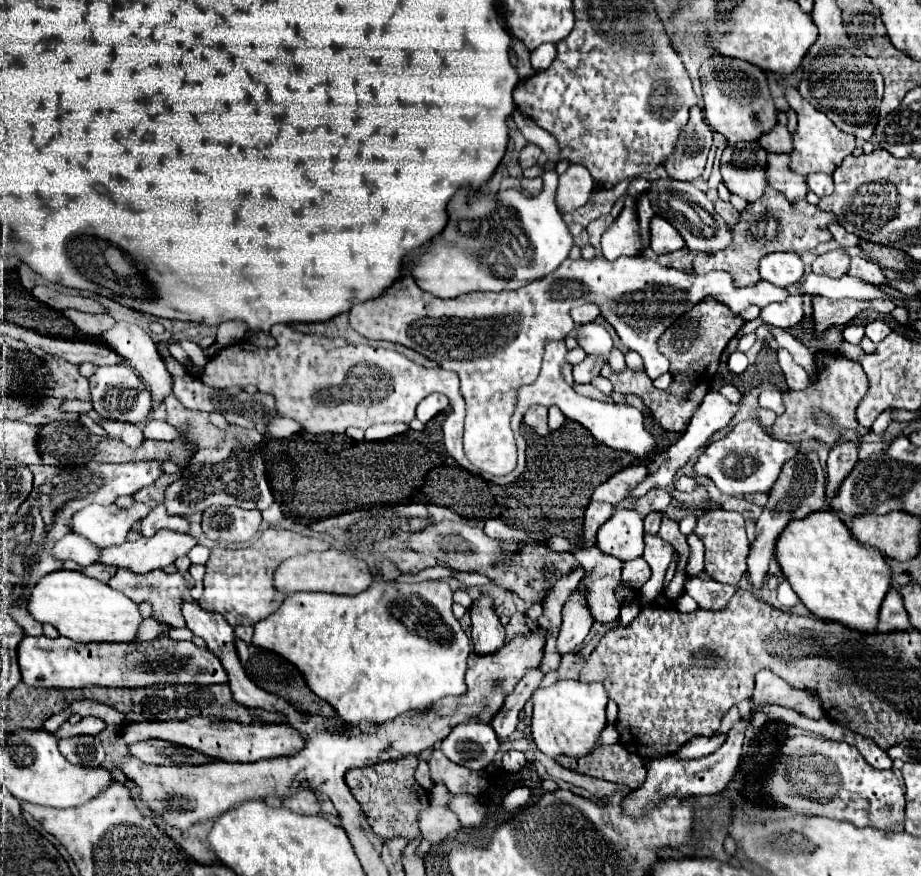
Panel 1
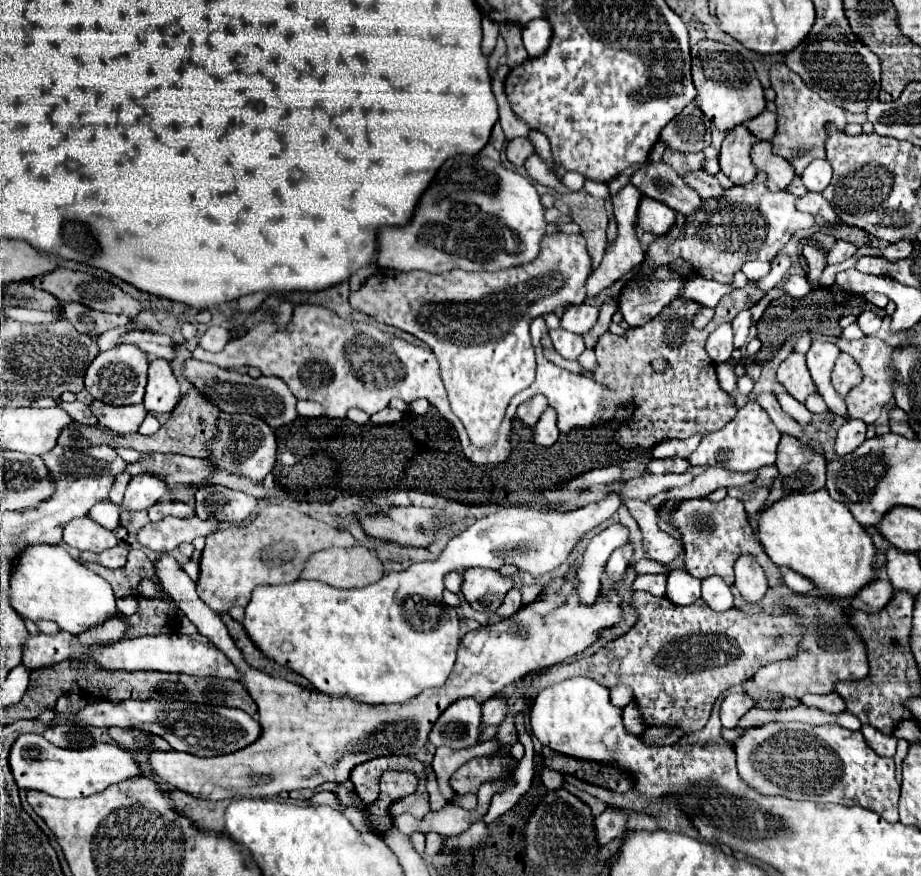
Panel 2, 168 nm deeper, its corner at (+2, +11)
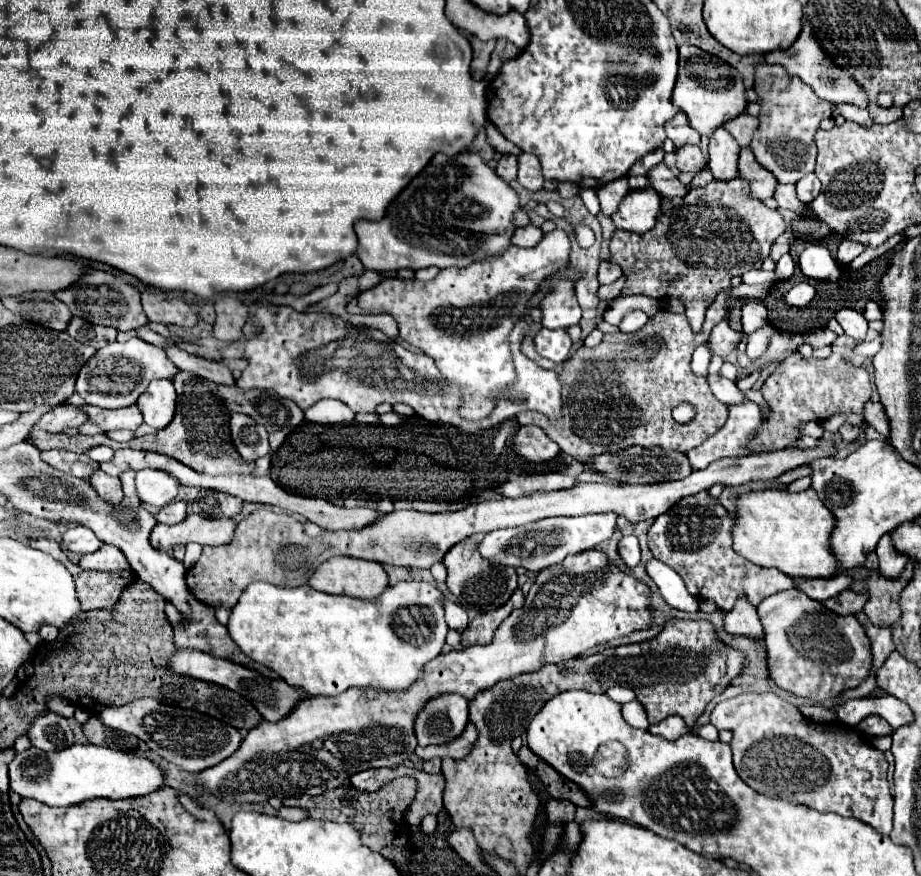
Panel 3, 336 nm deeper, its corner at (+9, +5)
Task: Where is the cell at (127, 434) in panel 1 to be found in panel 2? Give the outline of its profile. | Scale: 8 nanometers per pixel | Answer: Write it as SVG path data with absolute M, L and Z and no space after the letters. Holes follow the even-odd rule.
M92 401L88 407L94 413L94 417L98 419L98 425L102 425L114 433L120 433L120 435L138 431L140 423L148 415L148 411L144 409L142 403L116 407L116 405L108 405L104 401Z

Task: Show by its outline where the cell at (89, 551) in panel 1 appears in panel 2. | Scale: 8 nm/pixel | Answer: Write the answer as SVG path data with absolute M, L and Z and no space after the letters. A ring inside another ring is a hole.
M90 517L70 521L64 527L64 541L78 551L92 551L92 553L102 553L104 549L110 549L118 543L114 533L110 533Z

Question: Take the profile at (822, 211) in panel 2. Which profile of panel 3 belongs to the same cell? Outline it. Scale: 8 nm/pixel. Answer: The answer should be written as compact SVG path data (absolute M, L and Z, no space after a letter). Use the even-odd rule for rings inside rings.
M779 185L777 191L775 191L775 199L777 199L781 209L789 209L789 211L801 215L801 217L807 213L807 205L797 199L793 185Z

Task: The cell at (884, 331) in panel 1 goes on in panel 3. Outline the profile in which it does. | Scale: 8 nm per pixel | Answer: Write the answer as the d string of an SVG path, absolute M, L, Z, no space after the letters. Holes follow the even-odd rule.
M841 309L835 315L835 319L843 327L845 335L849 335L849 337L853 337L857 341L865 339L865 335L867 335L867 319L861 313L857 313L853 309Z

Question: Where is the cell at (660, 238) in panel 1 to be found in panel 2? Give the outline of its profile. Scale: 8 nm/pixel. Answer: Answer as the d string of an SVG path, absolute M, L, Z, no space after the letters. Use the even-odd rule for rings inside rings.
M642 197L638 205L638 215L636 215L636 225L642 227L644 231L650 231L654 235L664 235L676 219L676 211L670 209L668 205L662 205L656 199Z

